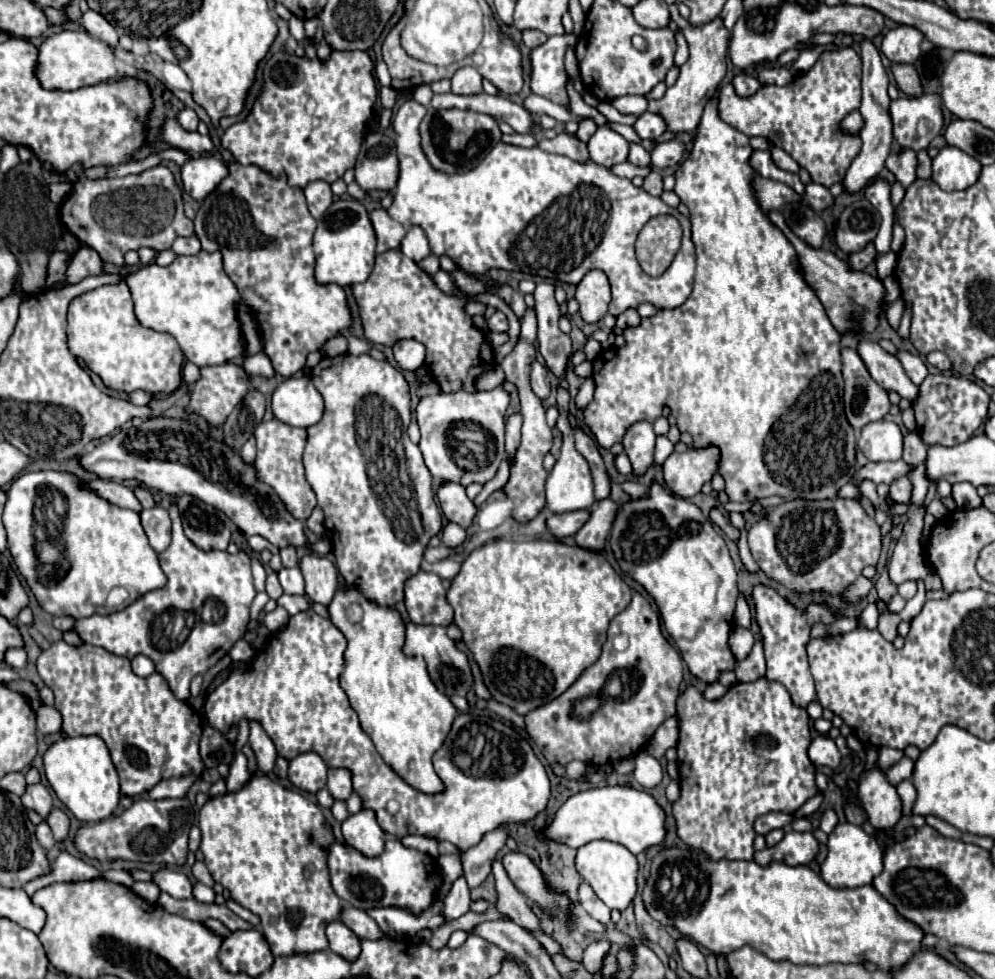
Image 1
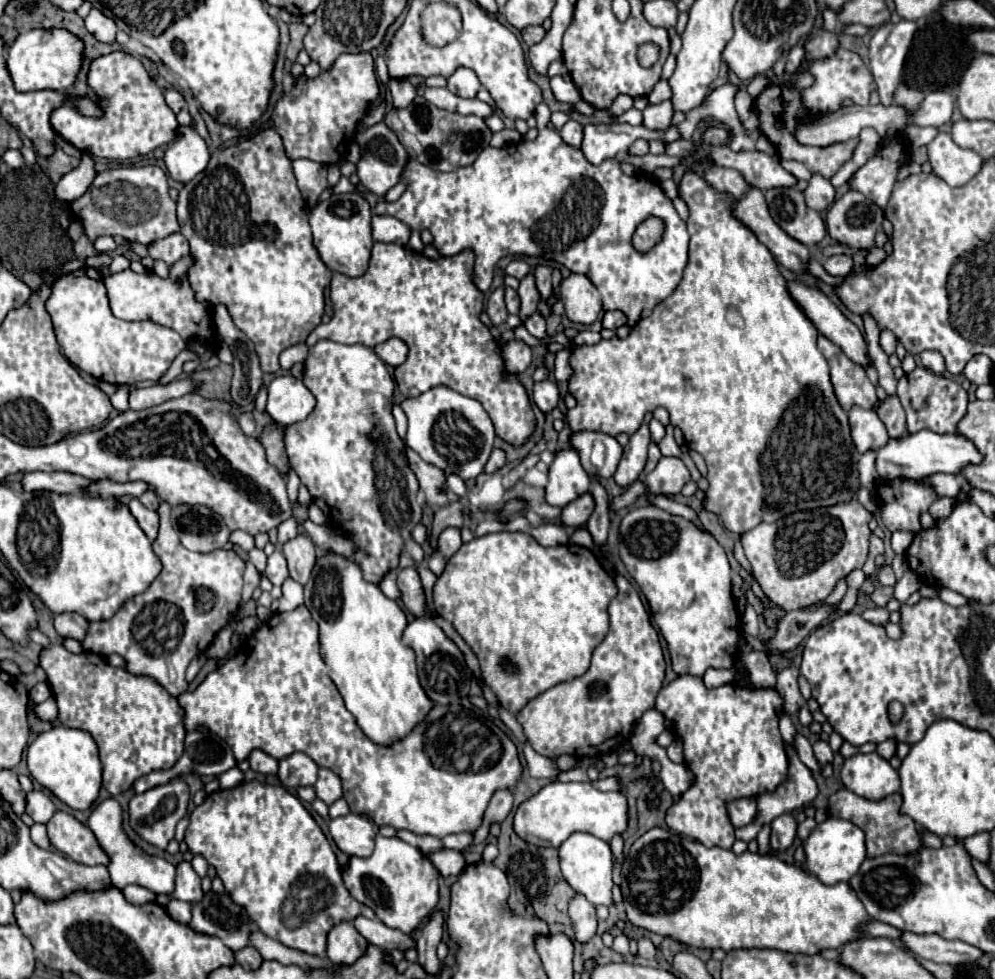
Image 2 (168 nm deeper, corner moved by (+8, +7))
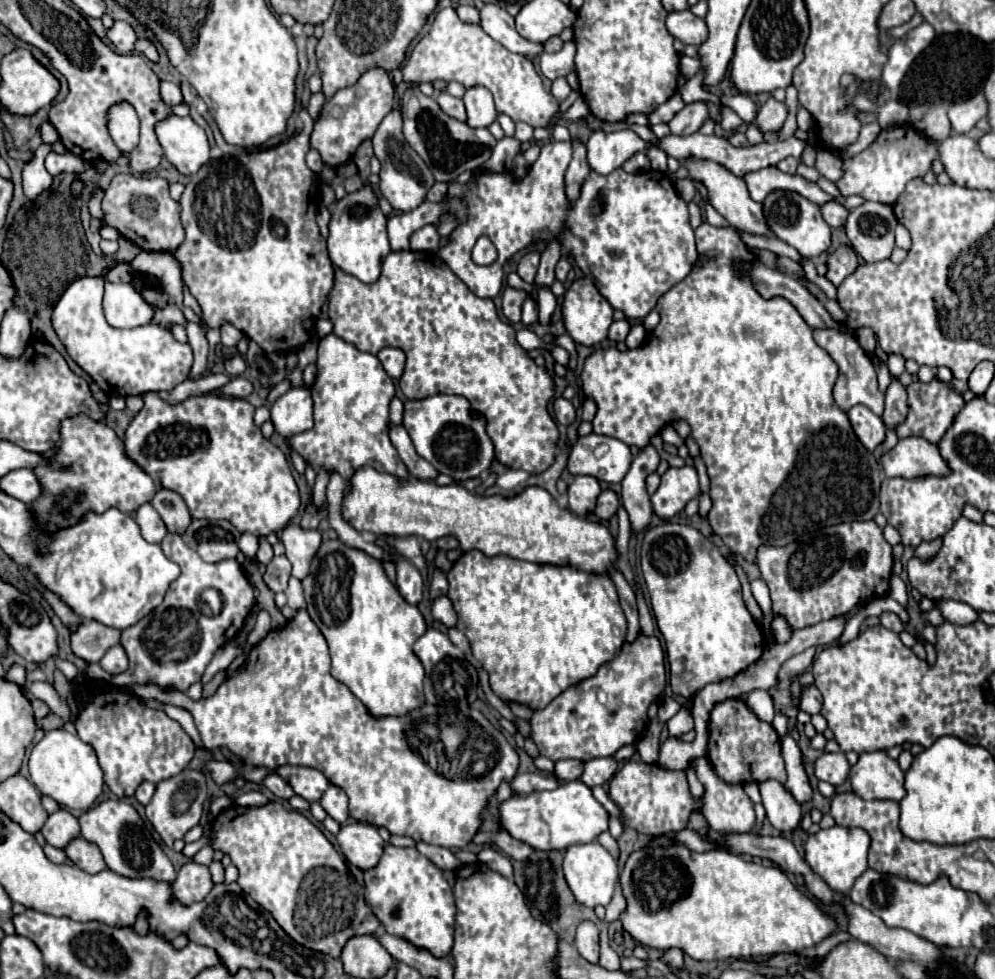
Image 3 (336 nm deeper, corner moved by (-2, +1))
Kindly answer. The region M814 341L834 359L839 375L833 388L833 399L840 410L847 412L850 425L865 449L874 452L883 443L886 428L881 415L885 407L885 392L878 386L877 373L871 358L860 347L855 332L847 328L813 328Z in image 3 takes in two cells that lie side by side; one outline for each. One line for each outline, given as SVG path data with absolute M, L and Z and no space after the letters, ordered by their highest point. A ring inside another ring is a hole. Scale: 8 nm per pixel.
M813 328L814 341L834 359L839 375L833 388L833 399L842 411L849 411L854 405L864 405L881 416L885 407L885 392L878 386L877 373L871 358L860 347L855 332L847 328Z
M854 405L847 411L847 415L859 443L862 443L868 451L874 452L885 438L887 426L884 420L864 405Z

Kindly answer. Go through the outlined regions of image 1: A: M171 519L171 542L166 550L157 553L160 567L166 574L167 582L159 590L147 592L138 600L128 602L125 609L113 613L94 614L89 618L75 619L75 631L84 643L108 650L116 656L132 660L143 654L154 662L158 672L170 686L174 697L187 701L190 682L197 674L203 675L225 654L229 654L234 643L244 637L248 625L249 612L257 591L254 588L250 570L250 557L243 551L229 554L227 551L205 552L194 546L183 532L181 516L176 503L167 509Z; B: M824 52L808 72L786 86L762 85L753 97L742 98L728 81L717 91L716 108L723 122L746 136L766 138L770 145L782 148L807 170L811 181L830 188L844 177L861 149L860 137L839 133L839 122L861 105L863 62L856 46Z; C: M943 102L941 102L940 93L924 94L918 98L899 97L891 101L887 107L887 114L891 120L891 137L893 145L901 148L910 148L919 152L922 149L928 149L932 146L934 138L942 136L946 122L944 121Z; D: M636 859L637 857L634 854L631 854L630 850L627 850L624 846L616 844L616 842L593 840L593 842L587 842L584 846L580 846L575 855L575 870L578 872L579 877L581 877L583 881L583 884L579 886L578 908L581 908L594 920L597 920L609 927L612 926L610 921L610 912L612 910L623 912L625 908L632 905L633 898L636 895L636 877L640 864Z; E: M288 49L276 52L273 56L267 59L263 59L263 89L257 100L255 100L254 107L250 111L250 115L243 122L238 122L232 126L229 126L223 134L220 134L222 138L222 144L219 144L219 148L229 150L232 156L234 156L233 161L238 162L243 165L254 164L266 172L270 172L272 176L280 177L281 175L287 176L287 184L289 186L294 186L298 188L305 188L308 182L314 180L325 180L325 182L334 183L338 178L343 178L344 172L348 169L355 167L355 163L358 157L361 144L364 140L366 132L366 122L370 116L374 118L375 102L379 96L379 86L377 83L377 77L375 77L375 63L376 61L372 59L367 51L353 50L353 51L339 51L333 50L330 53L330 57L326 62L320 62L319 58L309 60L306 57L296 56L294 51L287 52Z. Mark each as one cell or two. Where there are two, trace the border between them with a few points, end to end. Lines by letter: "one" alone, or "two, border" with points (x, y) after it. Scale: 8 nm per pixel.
A: one
B: one
C: one
D: two, border (583, 882), (585, 881), (611, 910)
E: one

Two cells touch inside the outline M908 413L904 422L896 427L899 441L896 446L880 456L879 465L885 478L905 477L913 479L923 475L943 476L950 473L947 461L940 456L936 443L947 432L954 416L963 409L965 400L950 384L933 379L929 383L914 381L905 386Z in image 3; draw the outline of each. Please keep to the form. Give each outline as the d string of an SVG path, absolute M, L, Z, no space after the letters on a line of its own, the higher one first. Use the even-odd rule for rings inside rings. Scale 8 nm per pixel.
M933 379L929 383L922 383L920 380L914 381L905 386L907 391L908 413L904 422L896 427L896 436L899 439L905 437L923 437L929 443L938 443L944 433L947 432L954 416L963 409L965 400L961 393L956 391L950 384Z
M923 437L899 439L894 448L880 456L879 465L885 478L913 479L923 475L943 476L950 473L947 461L940 456L938 447Z

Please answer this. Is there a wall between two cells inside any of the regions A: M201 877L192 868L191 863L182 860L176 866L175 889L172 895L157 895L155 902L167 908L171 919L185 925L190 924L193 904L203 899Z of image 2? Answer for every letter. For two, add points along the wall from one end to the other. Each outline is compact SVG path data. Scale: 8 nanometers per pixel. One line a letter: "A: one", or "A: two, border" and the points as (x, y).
A: two, border (192, 904), (178, 898), (172, 898), (166, 903), (166, 906)

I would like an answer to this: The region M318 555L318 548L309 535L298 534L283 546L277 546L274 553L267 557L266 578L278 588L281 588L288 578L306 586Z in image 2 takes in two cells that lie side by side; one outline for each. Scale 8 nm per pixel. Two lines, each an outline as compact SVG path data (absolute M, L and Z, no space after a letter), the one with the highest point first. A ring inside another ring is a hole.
M298 534L296 538L288 541L280 548L284 558L286 558L289 578L306 586L319 555L318 548L315 547L312 539L309 535Z
M277 546L274 553L267 557L266 578L270 579L273 586L281 588L284 581L289 578L289 571L286 558L282 554L281 548Z

